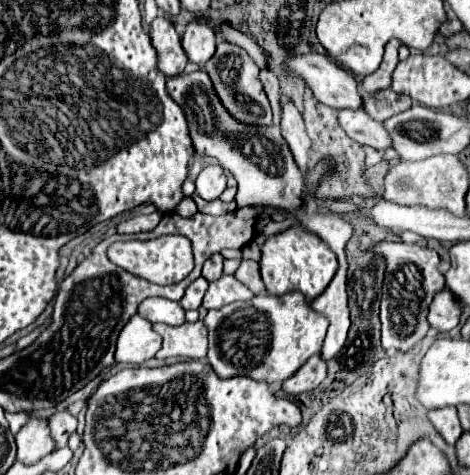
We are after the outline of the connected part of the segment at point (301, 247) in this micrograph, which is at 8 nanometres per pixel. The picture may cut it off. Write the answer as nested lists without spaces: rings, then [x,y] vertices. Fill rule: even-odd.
[[[293,224],[291,228],[267,238],[267,242],[261,246],[259,266],[261,266],[261,278],[269,294],[281,296],[299,290],[305,294],[307,302],[311,302],[327,288],[331,278],[335,276],[337,256],[317,234],[305,230],[299,224]]]

